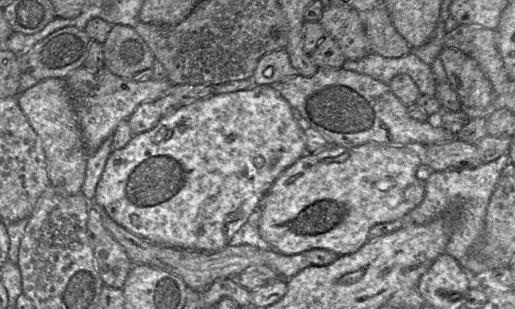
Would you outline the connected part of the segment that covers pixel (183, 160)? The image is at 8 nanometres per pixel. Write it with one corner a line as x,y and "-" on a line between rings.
254,85
246,90
211,95
162,116
155,127
133,135
125,147
112,151
97,184
92,205
94,203
101,207
117,224
151,243
206,253
218,252
228,244
232,244
234,234
254,220
274,181
306,153
305,129
306,127
300,122
290,104
271,85

